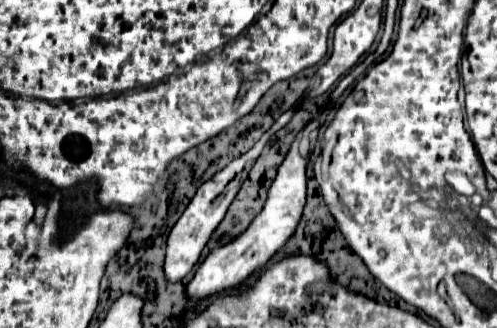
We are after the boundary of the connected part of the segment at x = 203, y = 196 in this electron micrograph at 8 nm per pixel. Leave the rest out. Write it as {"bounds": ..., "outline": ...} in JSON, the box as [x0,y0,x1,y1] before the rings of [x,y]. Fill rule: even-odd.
{"bounds":[164,141,266,283],"outline":[[[260,141],[258,145],[254,145],[248,153],[240,155],[238,159],[234,159],[230,165],[226,165],[222,171],[218,171],[212,179],[208,179],[206,183],[202,183],[194,195],[194,199],[188,203],[186,211],[182,213],[182,217],[178,219],[178,223],[172,227],[168,241],[166,241],[166,259],[164,259],[164,275],[168,283],[174,281],[182,281],[192,267],[198,263],[202,249],[206,247],[212,231],[218,227],[218,223],[224,219],[228,205],[232,203],[232,199],[236,197],[242,181],[248,177],[250,167],[254,165],[254,161],[258,159],[262,145],[266,141]]]}

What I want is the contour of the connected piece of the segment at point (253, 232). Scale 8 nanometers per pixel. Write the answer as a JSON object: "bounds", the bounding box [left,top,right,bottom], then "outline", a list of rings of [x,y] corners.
{"bounds":[186,143,308,303],"outline":[[[294,143],[288,151],[284,163],[278,169],[278,175],[268,191],[268,199],[264,209],[258,213],[258,217],[252,221],[252,225],[238,235],[232,243],[214,249],[204,263],[198,267],[194,279],[186,285],[186,297],[192,303],[198,303],[202,299],[208,299],[210,295],[222,293],[226,289],[238,287],[242,281],[246,281],[254,271],[264,267],[272,255],[286,245],[286,241],[296,233],[298,221],[302,217],[302,209],[306,205],[306,165],[308,157],[300,155],[300,143]]]}

